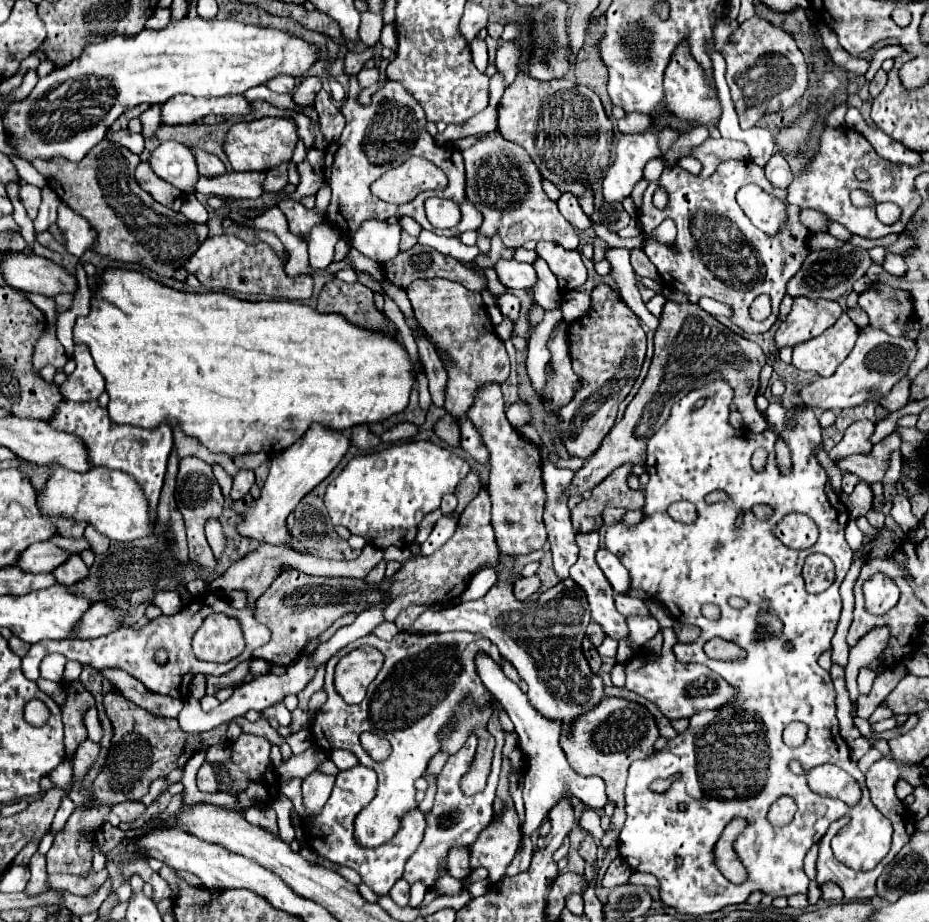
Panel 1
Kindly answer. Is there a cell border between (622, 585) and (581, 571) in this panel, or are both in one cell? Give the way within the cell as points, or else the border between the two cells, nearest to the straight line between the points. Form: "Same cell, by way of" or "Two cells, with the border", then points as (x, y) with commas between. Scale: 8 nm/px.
Two cells, with the border (600, 549), (597, 551), (595, 557), (597, 565), (605, 574), (605, 577), (607, 577), (609, 583), (611, 583), (612, 590), (615, 590), (616, 594)

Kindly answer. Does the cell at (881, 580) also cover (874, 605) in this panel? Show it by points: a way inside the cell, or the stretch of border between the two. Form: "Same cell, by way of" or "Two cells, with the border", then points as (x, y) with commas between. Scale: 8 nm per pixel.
Same cell, by way of (874, 593)

